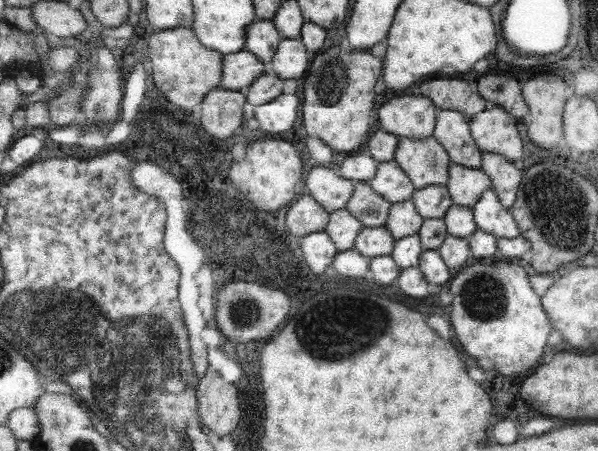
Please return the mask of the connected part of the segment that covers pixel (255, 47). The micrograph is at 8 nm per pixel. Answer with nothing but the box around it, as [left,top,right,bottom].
[244,20,281,66]

